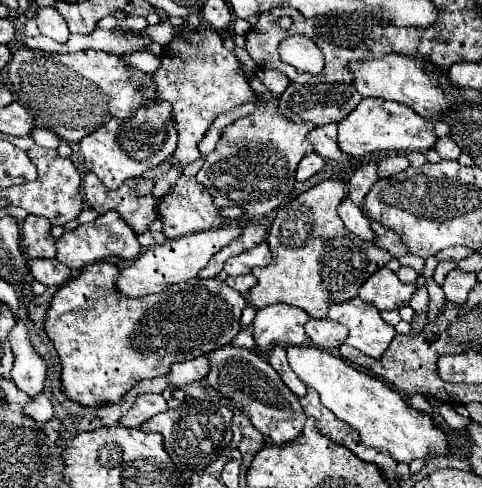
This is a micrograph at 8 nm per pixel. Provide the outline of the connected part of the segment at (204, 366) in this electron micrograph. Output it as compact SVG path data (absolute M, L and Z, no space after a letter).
M196 357L192 361L184 361L184 363L176 363L172 365L170 373L166 375L168 379L168 387L164 389L164 397L170 399L174 395L176 389L190 385L190 383L198 383L206 377L208 373L208 359L206 357Z

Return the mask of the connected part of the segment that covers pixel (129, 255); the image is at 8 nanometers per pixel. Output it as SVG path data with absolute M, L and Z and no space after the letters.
M116 211L98 215L94 221L86 225L78 225L76 229L70 229L60 239L56 239L56 259L70 269L82 269L88 263L94 263L112 255L118 255L122 259L136 259L140 251L142 249L136 241L134 231L126 225L126 221Z

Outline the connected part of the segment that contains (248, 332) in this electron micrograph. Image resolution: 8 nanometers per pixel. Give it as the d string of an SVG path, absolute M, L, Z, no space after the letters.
M246 327L234 341L232 345L238 345L238 347L248 347L248 349L254 349L256 343L254 343L254 333L252 333L252 327Z

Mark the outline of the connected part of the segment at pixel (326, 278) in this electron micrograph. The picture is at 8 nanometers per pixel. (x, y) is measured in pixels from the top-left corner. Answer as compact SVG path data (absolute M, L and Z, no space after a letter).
M324 179L278 211L268 233L268 247L274 261L266 267L252 269L258 285L250 289L248 299L256 309L262 309L270 303L288 303L306 309L310 317L324 319L332 301L340 303L356 297L360 285L392 259L384 249L364 243L344 227L338 207L346 199L346 191L346 181Z

